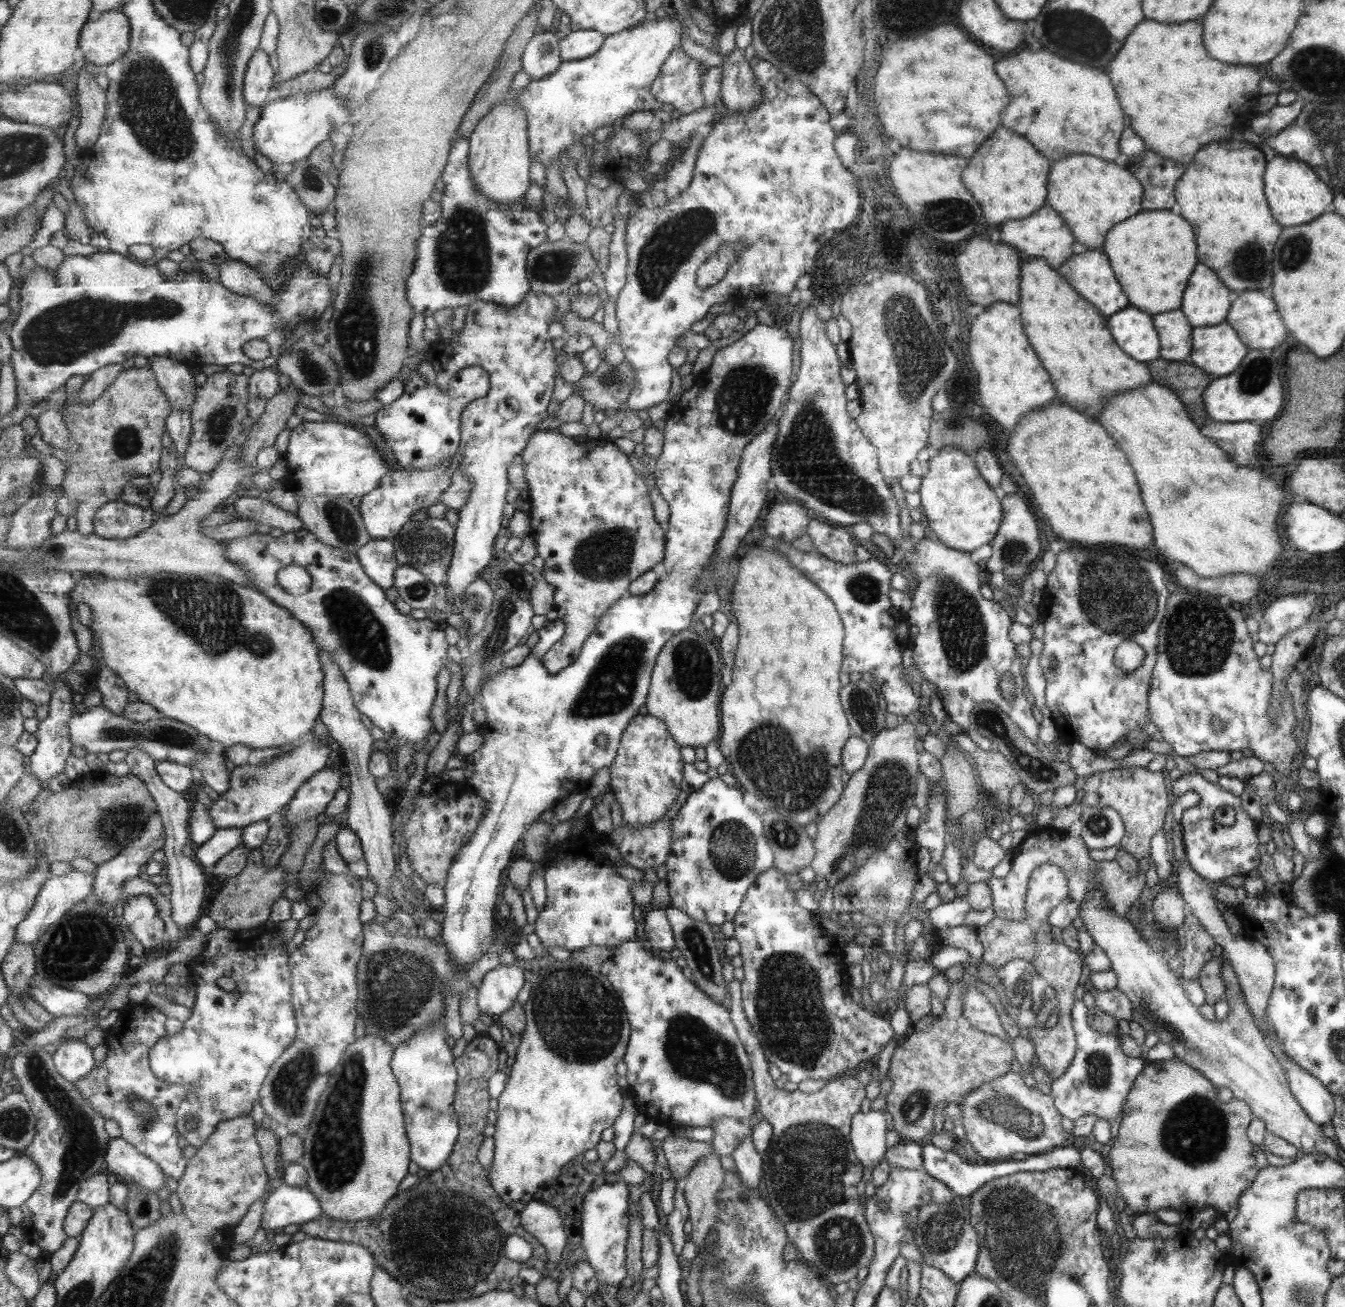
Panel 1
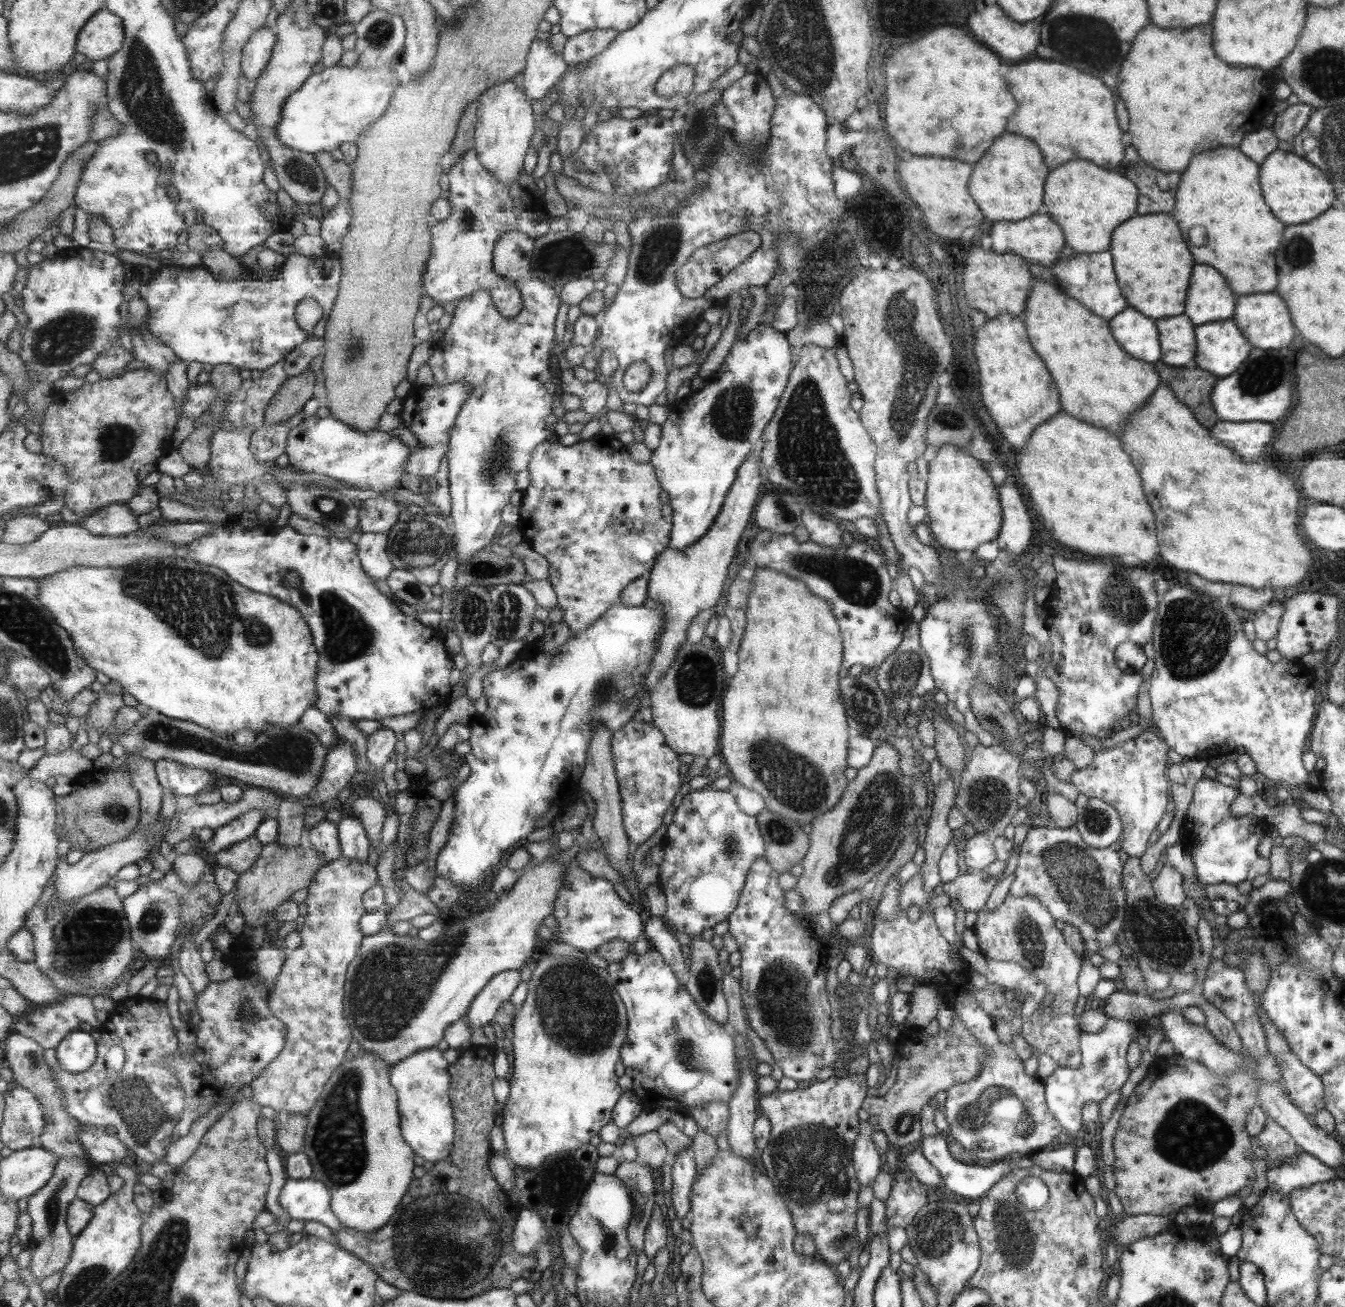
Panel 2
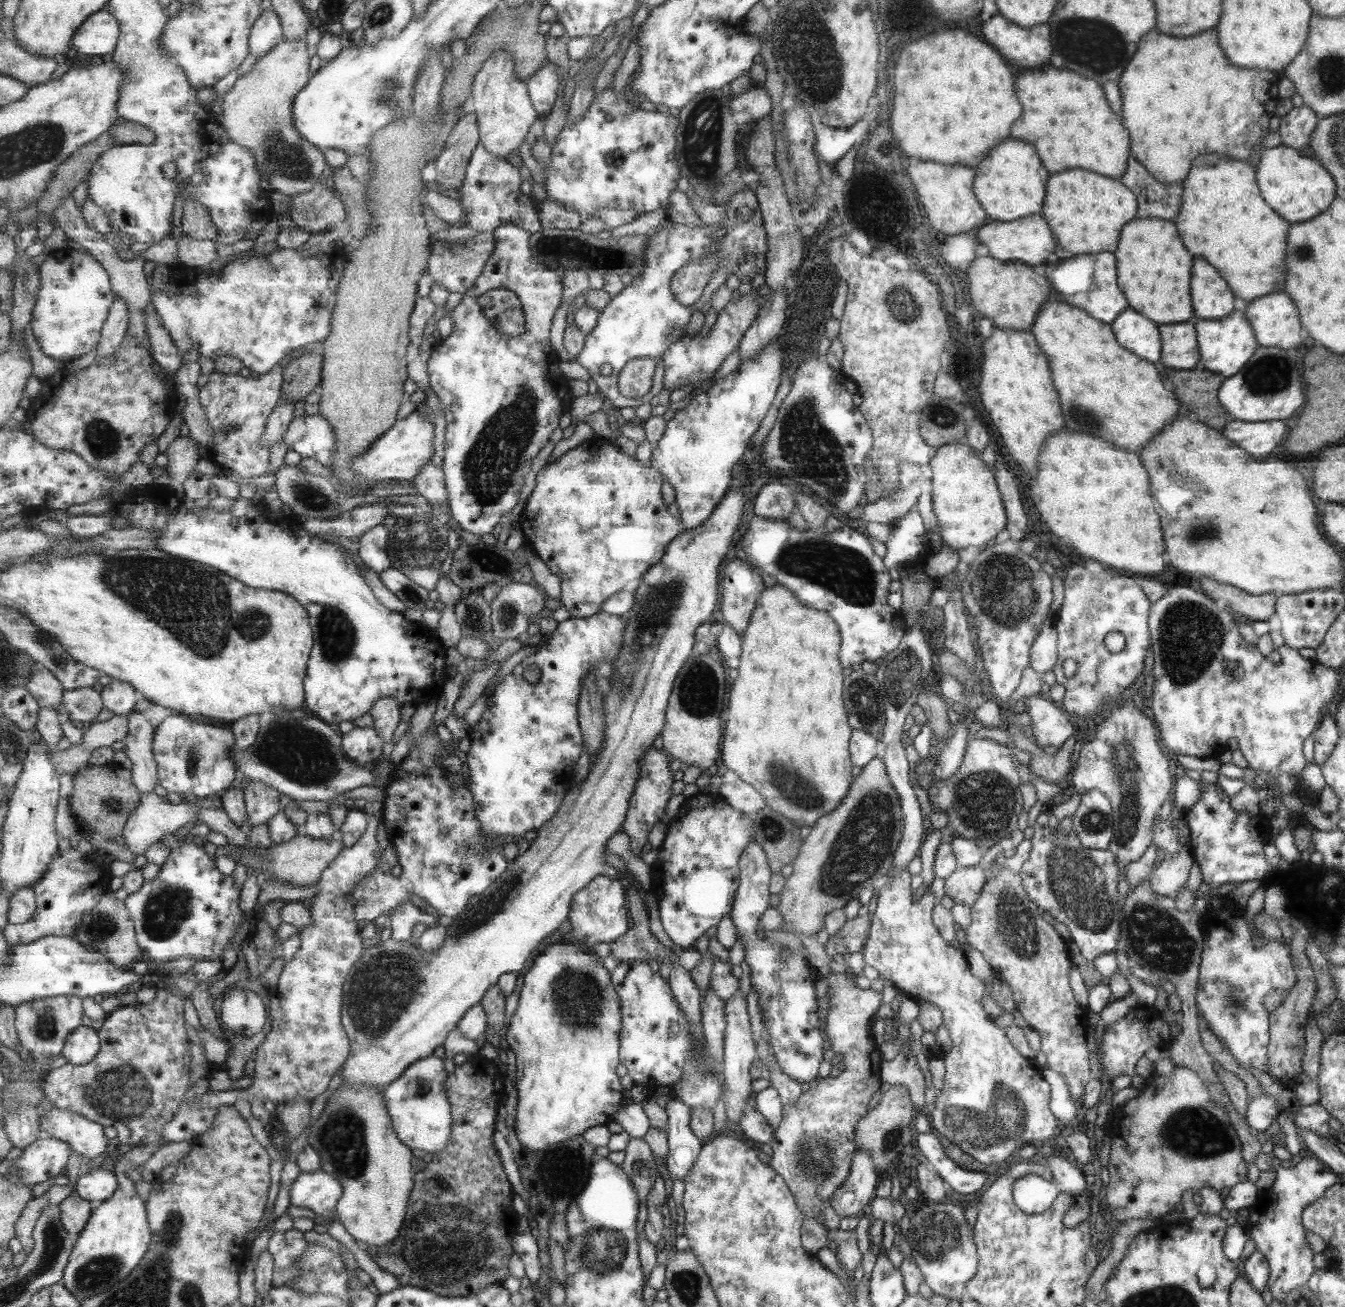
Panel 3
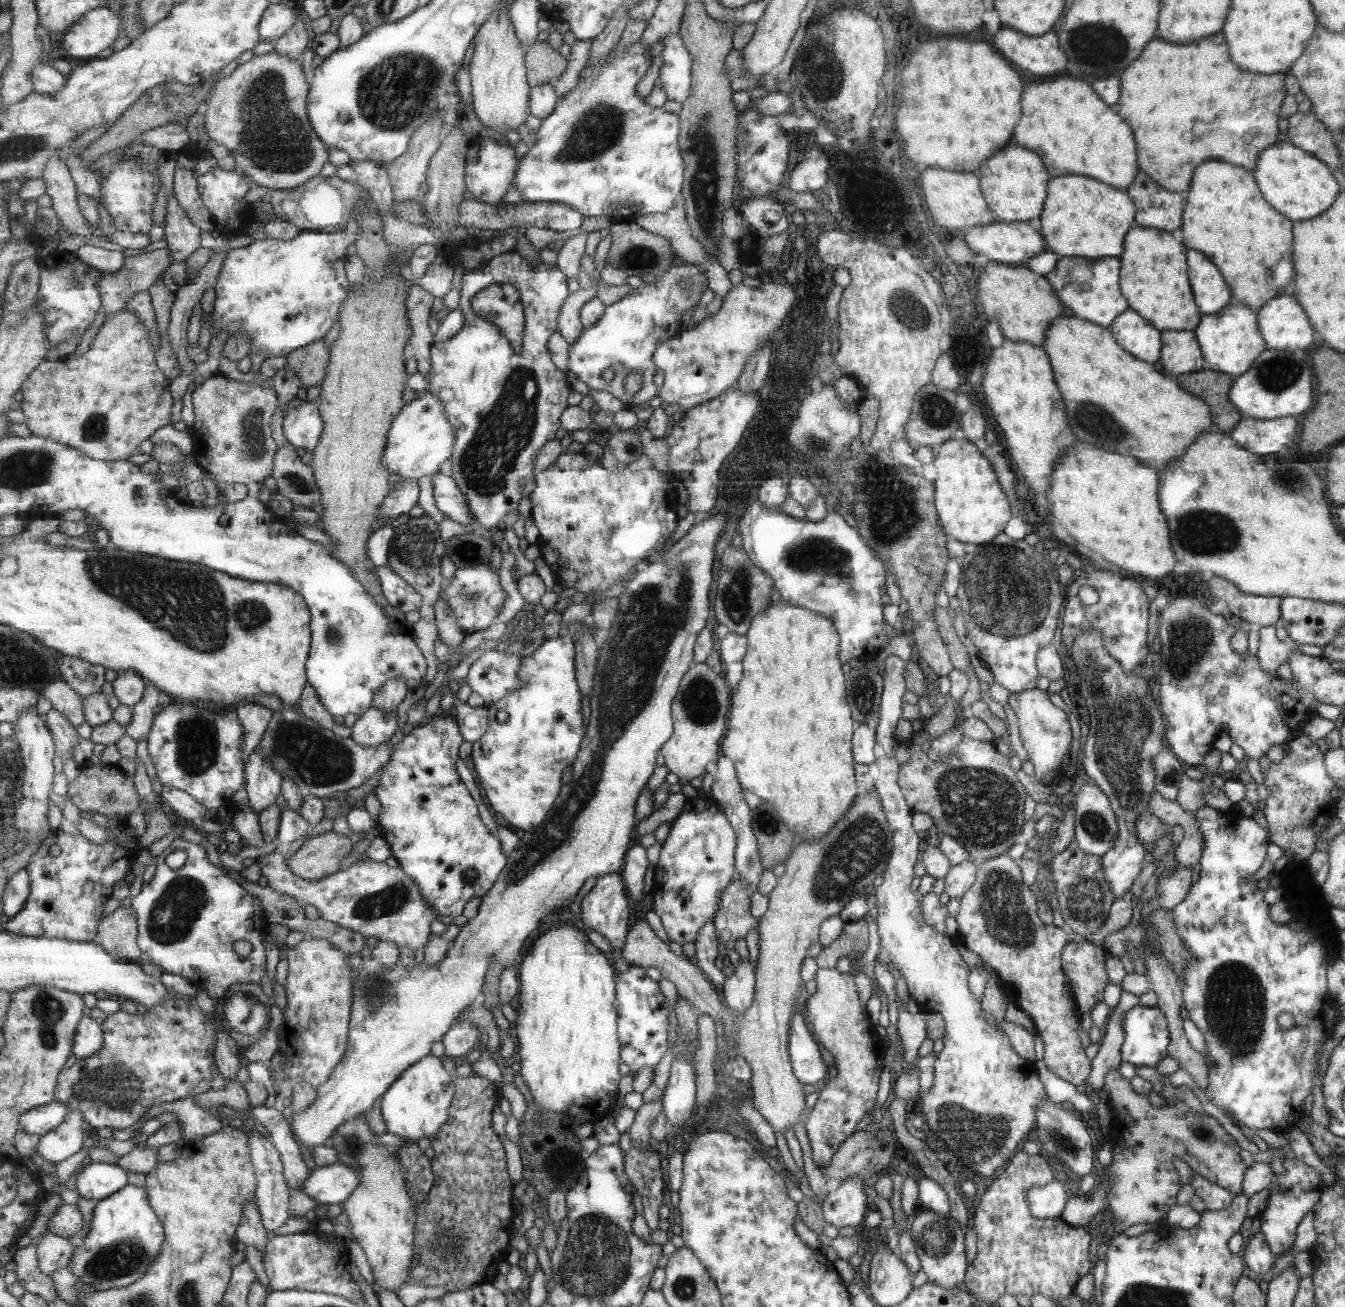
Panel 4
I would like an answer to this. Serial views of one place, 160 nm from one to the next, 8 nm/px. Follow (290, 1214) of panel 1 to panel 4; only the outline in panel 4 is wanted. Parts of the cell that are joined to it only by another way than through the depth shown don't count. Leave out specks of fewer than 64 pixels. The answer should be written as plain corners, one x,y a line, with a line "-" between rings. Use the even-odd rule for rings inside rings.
337,1162
326,1167
316,1167
305,1179
302,1190
320,1204
343,1206
359,1186
358,1172

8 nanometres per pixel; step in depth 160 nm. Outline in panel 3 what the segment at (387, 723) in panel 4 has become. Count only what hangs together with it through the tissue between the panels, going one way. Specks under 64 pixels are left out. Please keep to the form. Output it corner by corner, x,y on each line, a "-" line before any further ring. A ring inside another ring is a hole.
375,726
355,728
343,735
343,752
355,763
370,766
383,754
383,741

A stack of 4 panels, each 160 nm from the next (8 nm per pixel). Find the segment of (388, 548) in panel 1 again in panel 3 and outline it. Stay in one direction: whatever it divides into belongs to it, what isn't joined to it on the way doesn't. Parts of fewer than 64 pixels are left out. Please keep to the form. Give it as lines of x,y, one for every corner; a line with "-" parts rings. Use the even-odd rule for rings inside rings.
378,525
359,539
359,556
367,567
381,574
392,567
388,553
390,530

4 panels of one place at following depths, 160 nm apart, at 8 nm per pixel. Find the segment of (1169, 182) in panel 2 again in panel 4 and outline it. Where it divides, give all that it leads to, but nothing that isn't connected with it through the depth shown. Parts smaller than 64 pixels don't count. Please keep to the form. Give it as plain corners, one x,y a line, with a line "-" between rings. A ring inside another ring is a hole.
1137,172
1125,192
1130,195
1137,209
1133,225
1168,233
1180,228
1185,192
1165,190
1145,172

